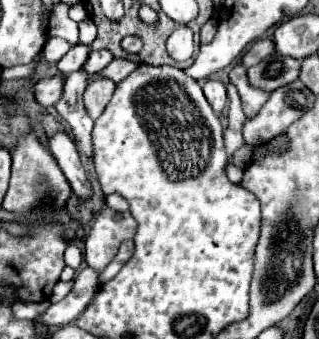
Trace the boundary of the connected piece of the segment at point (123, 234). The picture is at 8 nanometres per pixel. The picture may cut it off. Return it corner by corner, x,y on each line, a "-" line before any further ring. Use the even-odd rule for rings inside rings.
105,200
101,212
95,216
95,224
85,240
85,262
101,272
117,254
123,240
133,238
137,232
137,222
131,212
111,210

